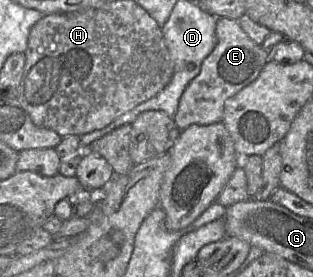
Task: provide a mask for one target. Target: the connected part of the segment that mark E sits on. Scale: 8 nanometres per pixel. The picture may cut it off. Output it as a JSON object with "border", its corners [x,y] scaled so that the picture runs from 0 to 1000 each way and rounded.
{"border":[[[706,61],[690,83],[690,162],[642,231],[636,267],[581,336],[553,422],[575,473],[607,451],[671,451],[709,437],[719,365],[805,300],[859,209],[770,101],[760,72]]]}

